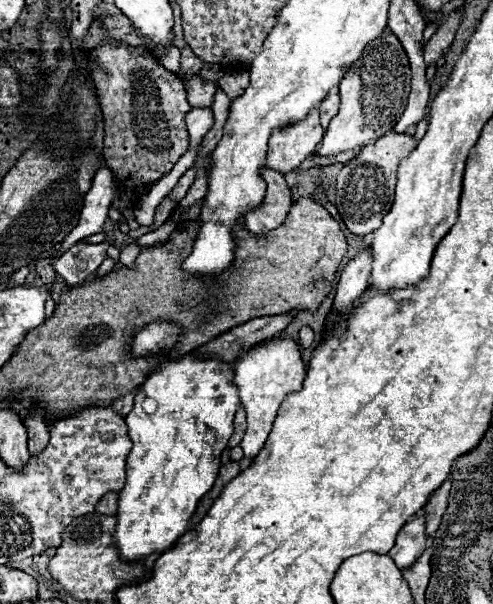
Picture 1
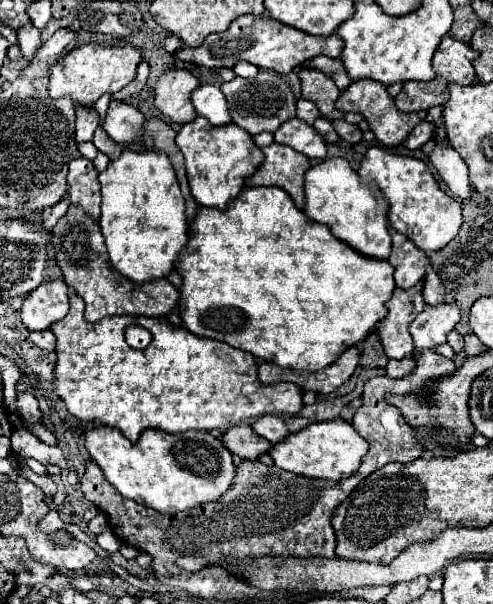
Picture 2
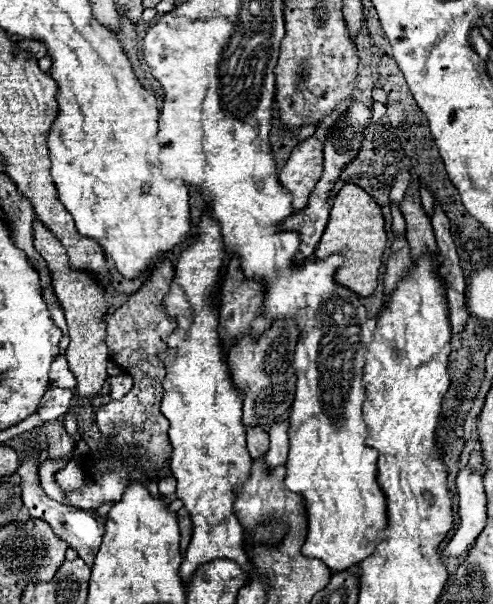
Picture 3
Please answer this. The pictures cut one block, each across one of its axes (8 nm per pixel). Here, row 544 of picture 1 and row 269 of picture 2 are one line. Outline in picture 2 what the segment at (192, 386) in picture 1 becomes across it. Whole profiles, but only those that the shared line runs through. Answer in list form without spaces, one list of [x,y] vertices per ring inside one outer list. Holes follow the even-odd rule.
[[[124,150],[98,174],[102,192],[100,228],[112,268],[138,284],[164,278],[188,242],[184,196],[174,168],[160,150]]]

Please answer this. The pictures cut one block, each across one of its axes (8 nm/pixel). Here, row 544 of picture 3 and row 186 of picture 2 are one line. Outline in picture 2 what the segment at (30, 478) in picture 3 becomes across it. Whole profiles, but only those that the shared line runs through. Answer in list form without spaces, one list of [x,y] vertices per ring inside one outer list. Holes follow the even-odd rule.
[[[80,156],[70,162],[68,194],[72,204],[84,208],[94,220],[100,218],[100,184],[92,160]]]

